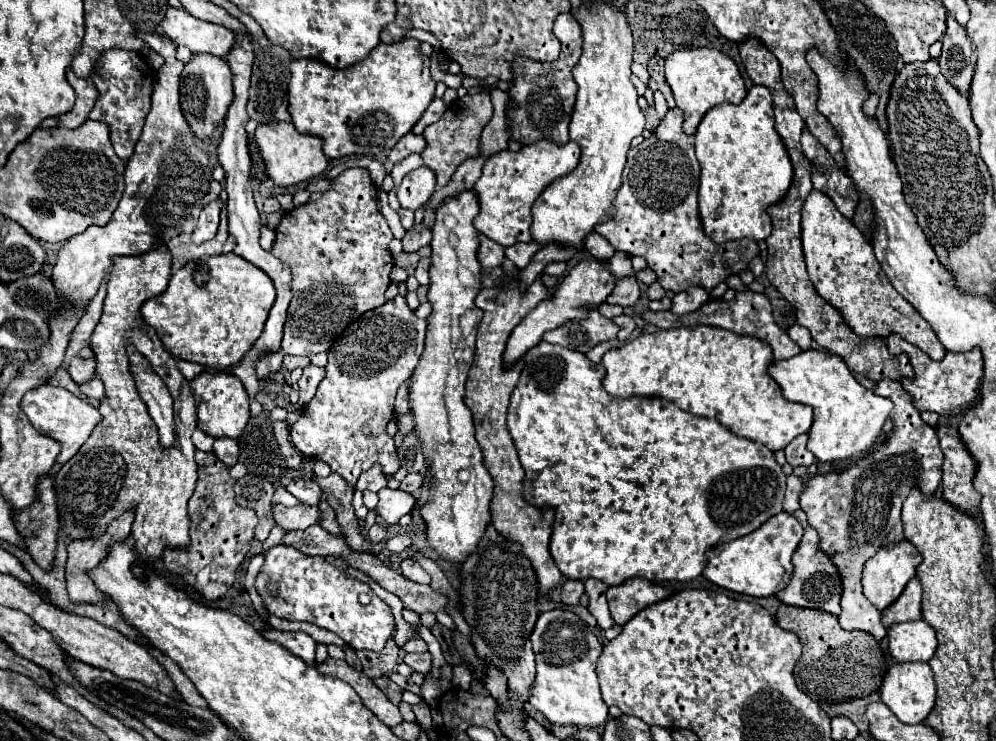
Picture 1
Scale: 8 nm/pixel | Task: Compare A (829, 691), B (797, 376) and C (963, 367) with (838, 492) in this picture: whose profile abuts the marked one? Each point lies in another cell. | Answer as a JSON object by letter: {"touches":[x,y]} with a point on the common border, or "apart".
{"A":{"touches":[863,631]},"B":{"touches":[886,398]},"C":{"touches":[910,396]}}

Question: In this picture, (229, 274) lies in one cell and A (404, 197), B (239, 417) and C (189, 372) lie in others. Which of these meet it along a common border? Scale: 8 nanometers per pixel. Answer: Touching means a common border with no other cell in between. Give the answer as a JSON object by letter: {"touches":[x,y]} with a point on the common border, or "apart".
{"A":"apart","B":{"touches":[217,371]},"C":{"touches":[193,362]}}

